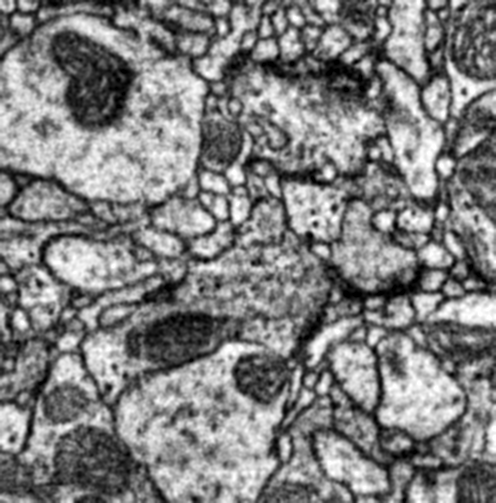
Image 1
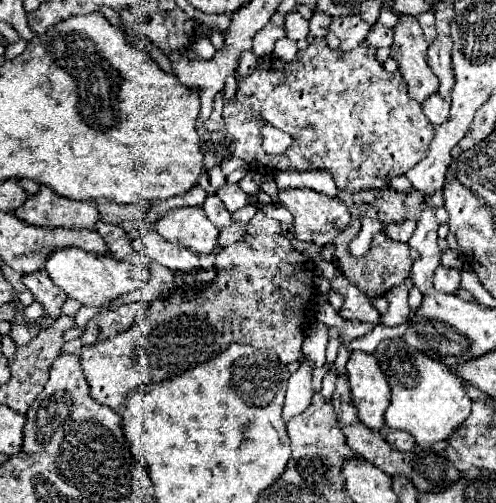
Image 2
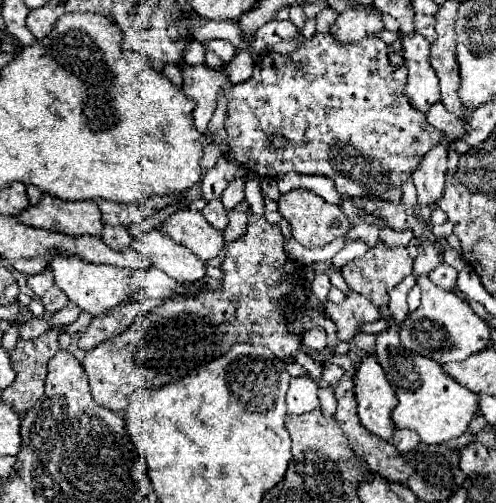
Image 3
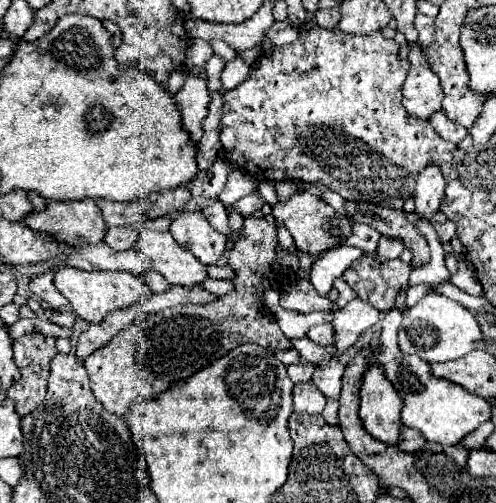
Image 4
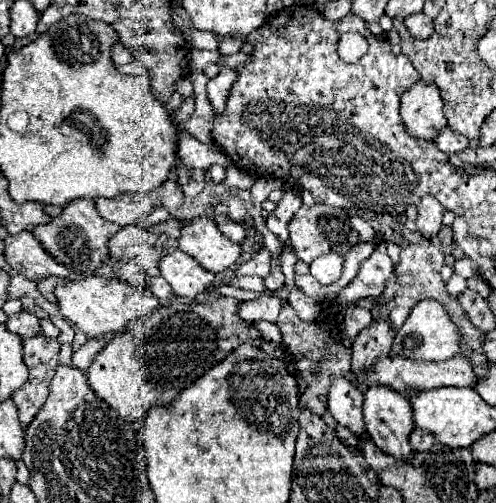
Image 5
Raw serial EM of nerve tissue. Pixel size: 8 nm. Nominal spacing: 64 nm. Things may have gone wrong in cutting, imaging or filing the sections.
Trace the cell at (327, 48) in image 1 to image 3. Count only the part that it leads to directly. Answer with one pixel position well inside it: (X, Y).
(355, 24)

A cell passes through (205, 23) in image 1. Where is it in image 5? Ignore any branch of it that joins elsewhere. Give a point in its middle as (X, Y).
(138, 5)

